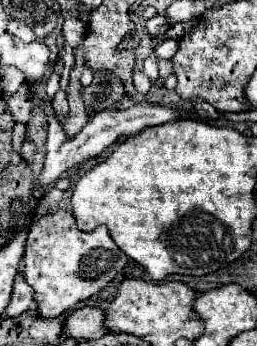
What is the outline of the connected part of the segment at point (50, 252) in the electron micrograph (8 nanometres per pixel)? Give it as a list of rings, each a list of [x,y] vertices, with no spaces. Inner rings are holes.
[[[58,210],[40,216],[30,226],[22,272],[26,282],[34,288],[34,302],[40,316],[56,318],[106,288],[126,264],[128,256],[116,246],[108,228],[98,226],[94,232],[82,232],[68,210]]]

